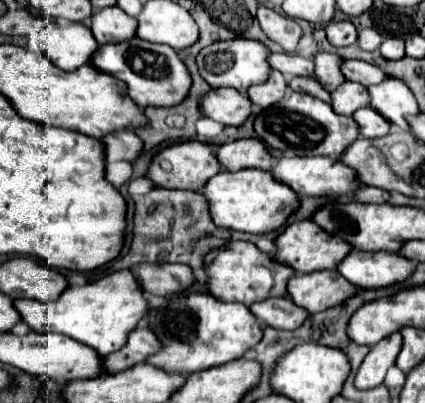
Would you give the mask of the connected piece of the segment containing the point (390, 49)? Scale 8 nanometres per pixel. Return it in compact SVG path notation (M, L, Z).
M387 38L387 40L381 44L379 52L381 52L383 58L387 58L387 60L399 60L399 58L405 56L405 42L403 42L401 38Z

